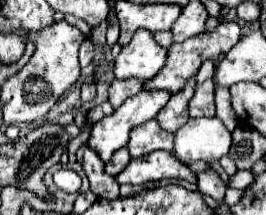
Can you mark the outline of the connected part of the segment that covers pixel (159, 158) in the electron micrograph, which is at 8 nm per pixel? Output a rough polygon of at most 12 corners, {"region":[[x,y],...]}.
{"region":[[166,151],[132,159],[118,185],[196,175]]}

